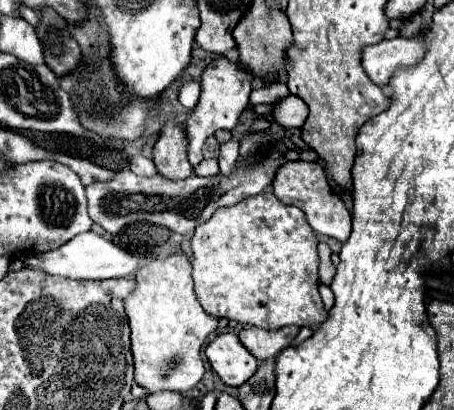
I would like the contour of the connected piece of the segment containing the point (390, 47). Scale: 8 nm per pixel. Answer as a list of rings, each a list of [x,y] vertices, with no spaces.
[[[397,36],[381,40],[379,44],[363,48],[363,68],[375,84],[387,86],[399,66],[407,68],[417,64],[425,56],[425,50],[423,36]]]

